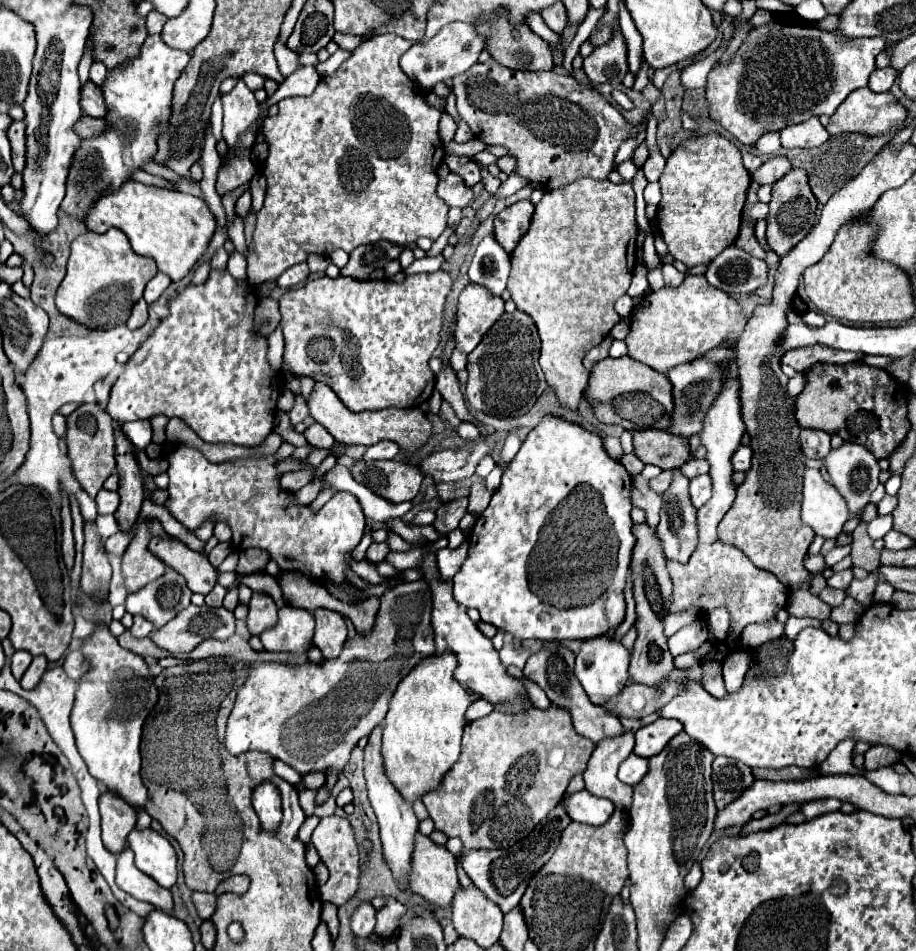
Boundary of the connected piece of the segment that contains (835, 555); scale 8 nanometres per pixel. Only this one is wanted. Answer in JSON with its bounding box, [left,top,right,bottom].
[824,545,851,568]

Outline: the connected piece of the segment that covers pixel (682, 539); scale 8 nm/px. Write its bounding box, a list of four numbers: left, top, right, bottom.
[656,470,698,564]

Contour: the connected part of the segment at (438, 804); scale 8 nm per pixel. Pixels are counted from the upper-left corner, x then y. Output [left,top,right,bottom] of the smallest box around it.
[422,706,594,850]

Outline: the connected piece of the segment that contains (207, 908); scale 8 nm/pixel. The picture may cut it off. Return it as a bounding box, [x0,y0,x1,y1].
[192,892,218,920]

